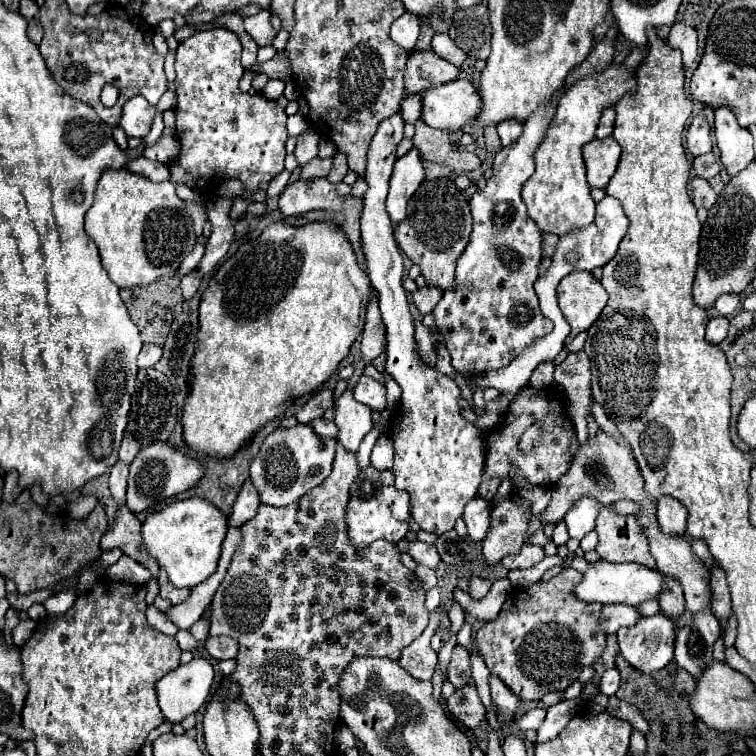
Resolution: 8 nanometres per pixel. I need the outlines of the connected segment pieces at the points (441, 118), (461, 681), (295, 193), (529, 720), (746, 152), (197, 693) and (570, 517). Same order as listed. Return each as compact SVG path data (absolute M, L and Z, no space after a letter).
M470 80L432 86L422 94L422 120L440 130L460 130L480 112L480 96Z
M454 646L452 660L448 664L448 680L454 684L454 688L466 686L470 680L470 656L462 646Z
M326 178L312 182L292 182L284 188L278 200L278 208L284 216L300 216L310 210L342 210L342 198L336 194L336 186Z
M532 708L524 716L512 720L512 724L516 728L520 728L522 732L528 732L528 730L538 730L540 724L544 722L544 718L546 718L546 708Z
M720 108L714 110L716 114L716 142L720 150L720 160L730 176L736 176L740 170L744 170L754 160L752 150L752 134L738 126L732 110Z
M194 658L190 664L182 664L156 682L158 706L166 720L180 722L186 716L198 712L212 688L214 668L206 658Z
M590 496L580 498L572 506L572 510L568 510L568 514L564 516L570 538L582 540L588 532L592 532L596 528L598 512L600 512L600 504L594 498L590 498Z

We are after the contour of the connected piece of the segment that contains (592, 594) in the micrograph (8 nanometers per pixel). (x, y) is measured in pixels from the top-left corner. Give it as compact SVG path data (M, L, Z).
M598 560L582 574L582 580L572 588L572 596L582 602L638 606L640 602L656 598L660 594L662 578L664 576L658 570L648 570L646 566L640 566L640 564L610 564L610 562Z

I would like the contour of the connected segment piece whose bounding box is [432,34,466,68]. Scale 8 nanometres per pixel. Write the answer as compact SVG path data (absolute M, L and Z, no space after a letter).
M436 34L434 36L434 40L432 40L432 50L440 56L440 58L444 58L444 60L448 60L448 62L452 62L454 66L462 66L464 64L464 60L466 60L466 54L454 44L454 40L450 38L450 36L446 36L446 34Z

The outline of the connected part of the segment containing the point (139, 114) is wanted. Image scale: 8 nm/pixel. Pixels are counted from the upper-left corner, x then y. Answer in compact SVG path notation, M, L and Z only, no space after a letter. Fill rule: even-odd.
M136 96L124 104L124 112L118 126L126 132L126 136L144 138L150 132L154 112L156 112L156 106L150 106L144 98Z

